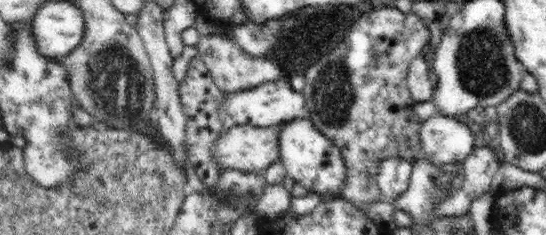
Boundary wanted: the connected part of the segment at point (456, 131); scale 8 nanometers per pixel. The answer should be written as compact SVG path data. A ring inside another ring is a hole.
M435 114L420 125L422 156L433 164L459 164L476 148L473 132L457 119Z

